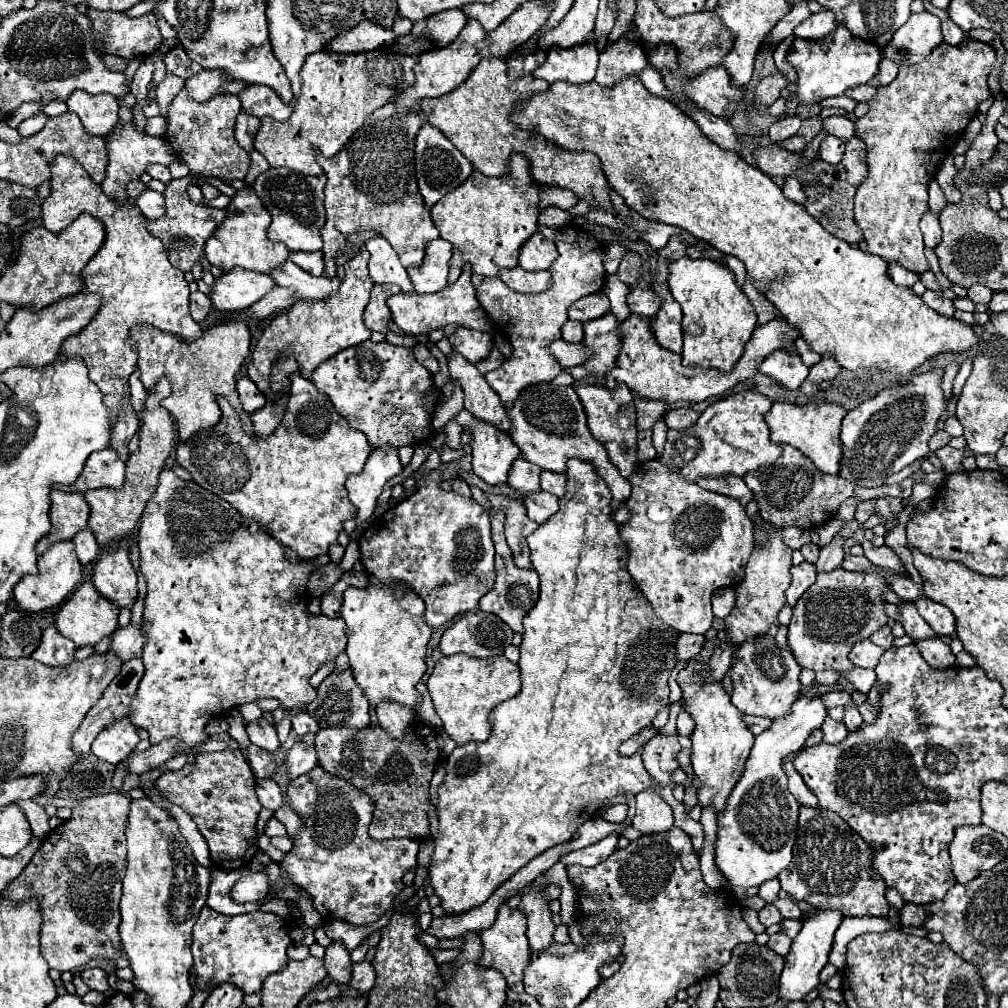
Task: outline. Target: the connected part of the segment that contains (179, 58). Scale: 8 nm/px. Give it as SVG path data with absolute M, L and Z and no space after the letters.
M176 45L176 47L164 57L164 63L166 63L166 69L168 69L170 73L174 73L174 75L178 75L178 77L182 77L182 79L188 79L188 77L192 77L192 75L196 75L196 73L202 71L202 67L200 67L198 63L194 63L194 61L186 55L186 51L184 51L182 45Z

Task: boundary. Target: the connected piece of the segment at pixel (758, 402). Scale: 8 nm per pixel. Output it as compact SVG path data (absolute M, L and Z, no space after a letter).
M742 391L732 397L720 399L710 405L690 429L668 431L664 453L658 457L668 471L678 473L682 479L694 483L698 477L744 477L762 465L774 463L782 447L770 441L770 429L764 421L772 403L756 391Z

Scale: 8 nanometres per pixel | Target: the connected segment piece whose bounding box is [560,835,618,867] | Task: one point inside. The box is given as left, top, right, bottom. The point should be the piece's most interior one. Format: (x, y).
(589, 856)

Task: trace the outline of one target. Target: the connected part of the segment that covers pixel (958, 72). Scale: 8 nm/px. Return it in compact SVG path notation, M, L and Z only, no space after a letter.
M970 37L956 47L942 43L924 61L902 65L898 77L890 85L878 87L878 93L868 101L868 113L856 121L856 135L866 143L868 151L868 177L858 187L854 199L856 223L864 233L868 253L878 255L888 263L898 263L918 275L930 269L918 227L922 215L928 211L928 183L952 143L960 139L960 131L964 131L976 115L978 103L990 97L986 79L992 71L994 59L994 49L988 43L972 41Z

